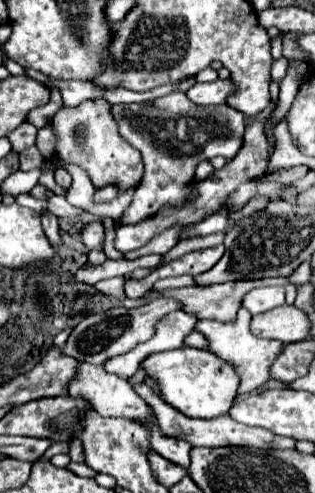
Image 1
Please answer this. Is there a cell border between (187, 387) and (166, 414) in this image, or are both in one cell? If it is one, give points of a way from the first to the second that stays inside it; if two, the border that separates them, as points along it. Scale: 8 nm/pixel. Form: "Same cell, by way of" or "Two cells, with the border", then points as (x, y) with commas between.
Two cells, with the border (159, 393), (163, 400), (166, 400), (178, 411), (181, 411), (186, 417), (214, 419), (214, 417), (229, 414)

